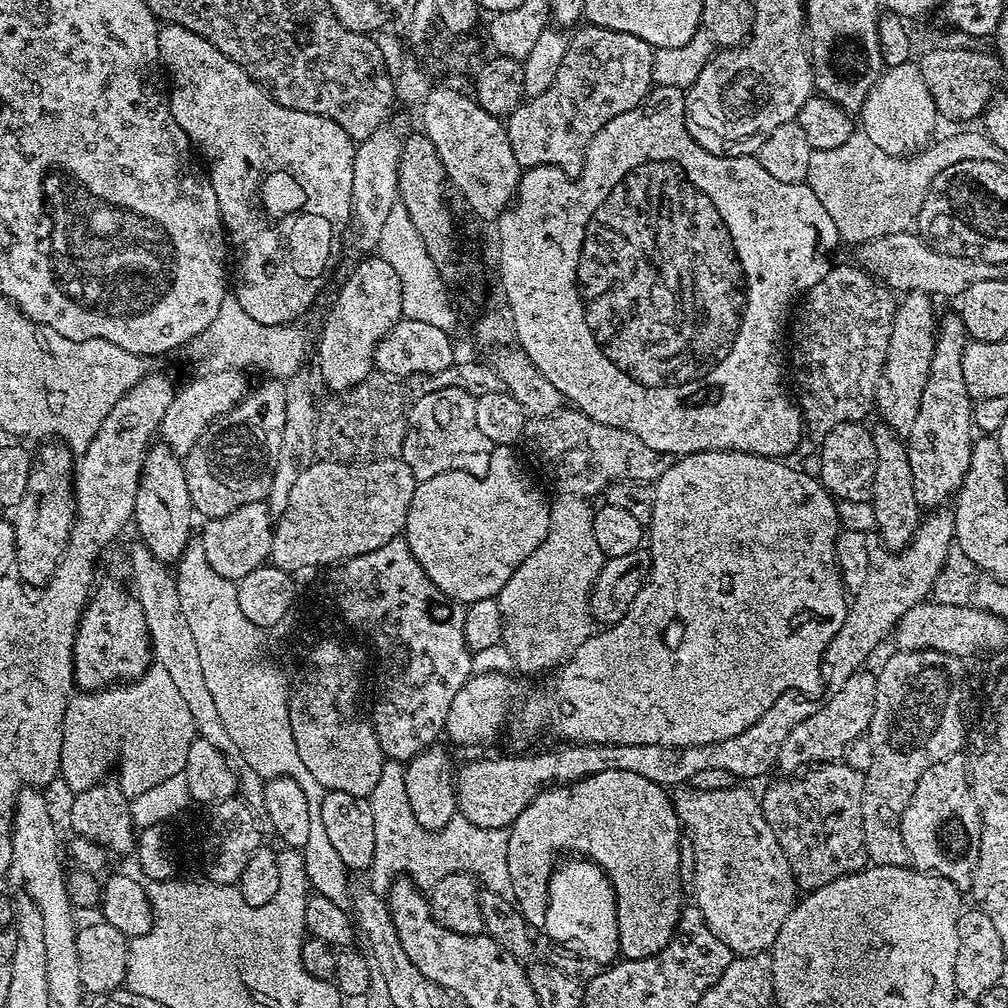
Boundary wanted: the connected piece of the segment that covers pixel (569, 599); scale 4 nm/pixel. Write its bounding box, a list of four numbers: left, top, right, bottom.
[498,495,606,673]

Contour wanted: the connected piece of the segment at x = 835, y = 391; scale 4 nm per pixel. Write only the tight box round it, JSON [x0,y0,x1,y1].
[790,263,898,430]

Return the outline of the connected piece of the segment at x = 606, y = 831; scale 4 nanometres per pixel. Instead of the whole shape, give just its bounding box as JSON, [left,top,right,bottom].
[509,770,682,960]

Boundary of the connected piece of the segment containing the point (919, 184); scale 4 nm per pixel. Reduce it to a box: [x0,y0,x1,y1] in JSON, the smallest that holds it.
[806,131,1002,246]

